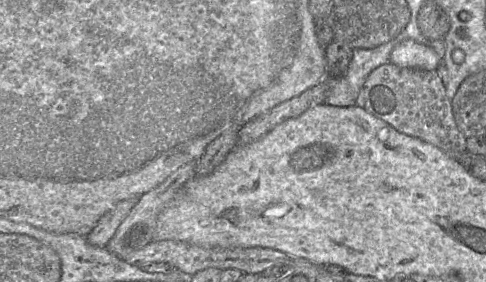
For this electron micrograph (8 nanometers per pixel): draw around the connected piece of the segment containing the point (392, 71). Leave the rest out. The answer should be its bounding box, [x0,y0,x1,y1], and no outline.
[355,64,467,160]

